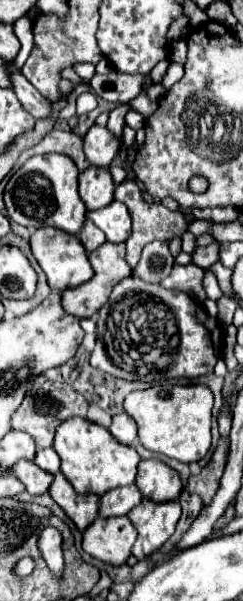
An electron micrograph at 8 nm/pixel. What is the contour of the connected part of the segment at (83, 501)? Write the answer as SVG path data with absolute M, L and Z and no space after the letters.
M62 473L54 477L54 483L50 485L48 493L64 509L64 513L74 521L74 525L80 531L84 531L98 515L98 495L92 493L78 495Z

